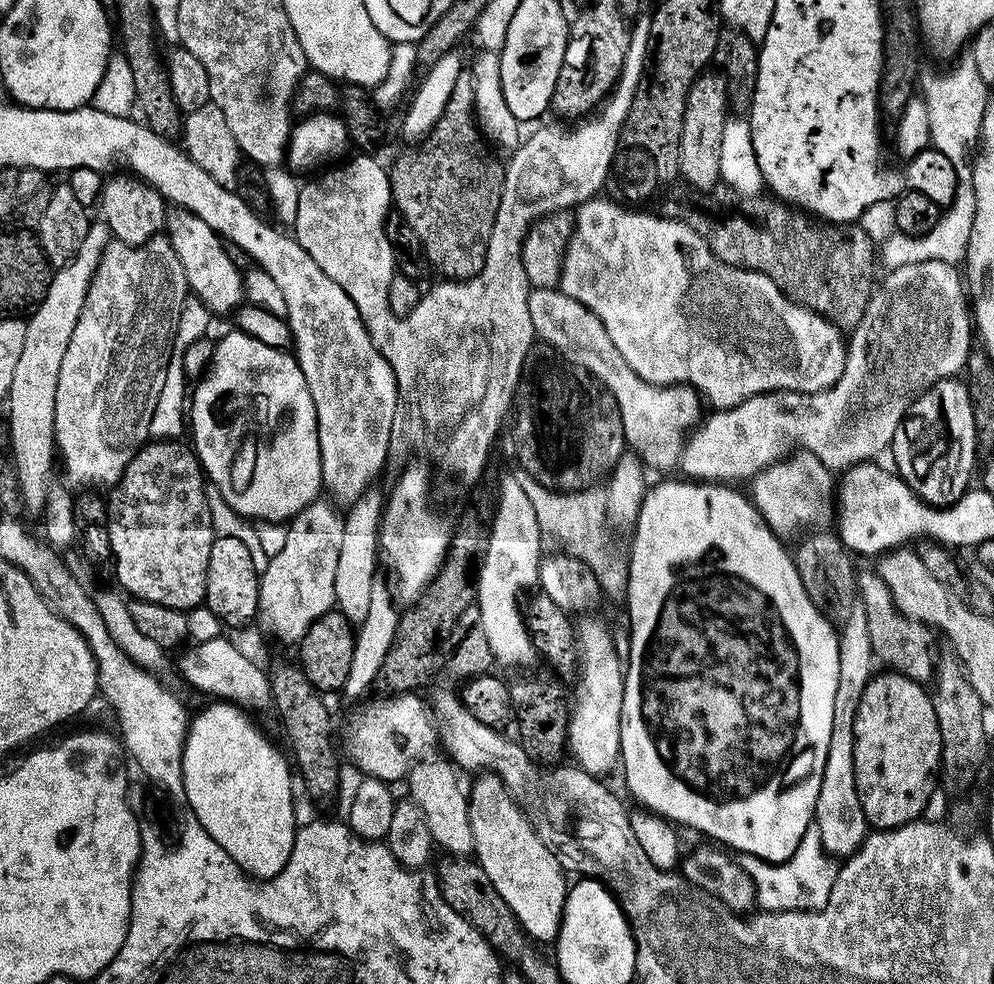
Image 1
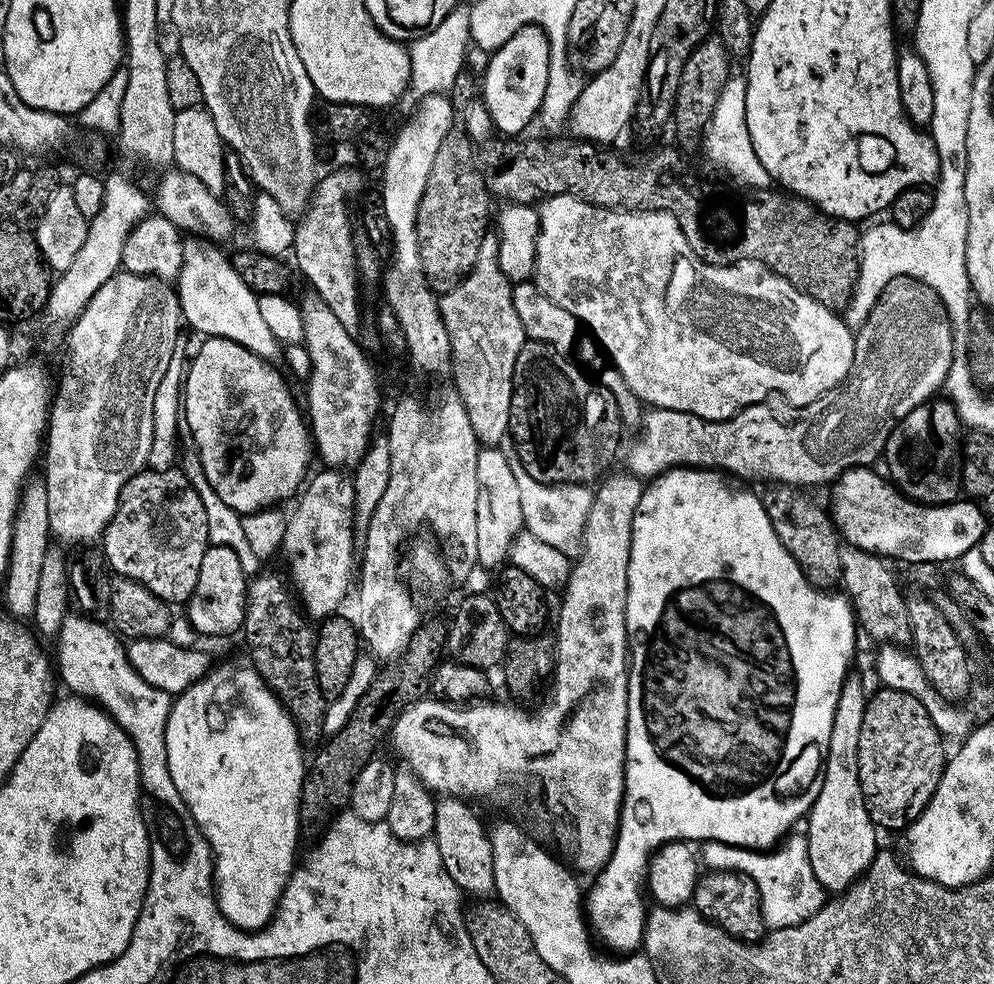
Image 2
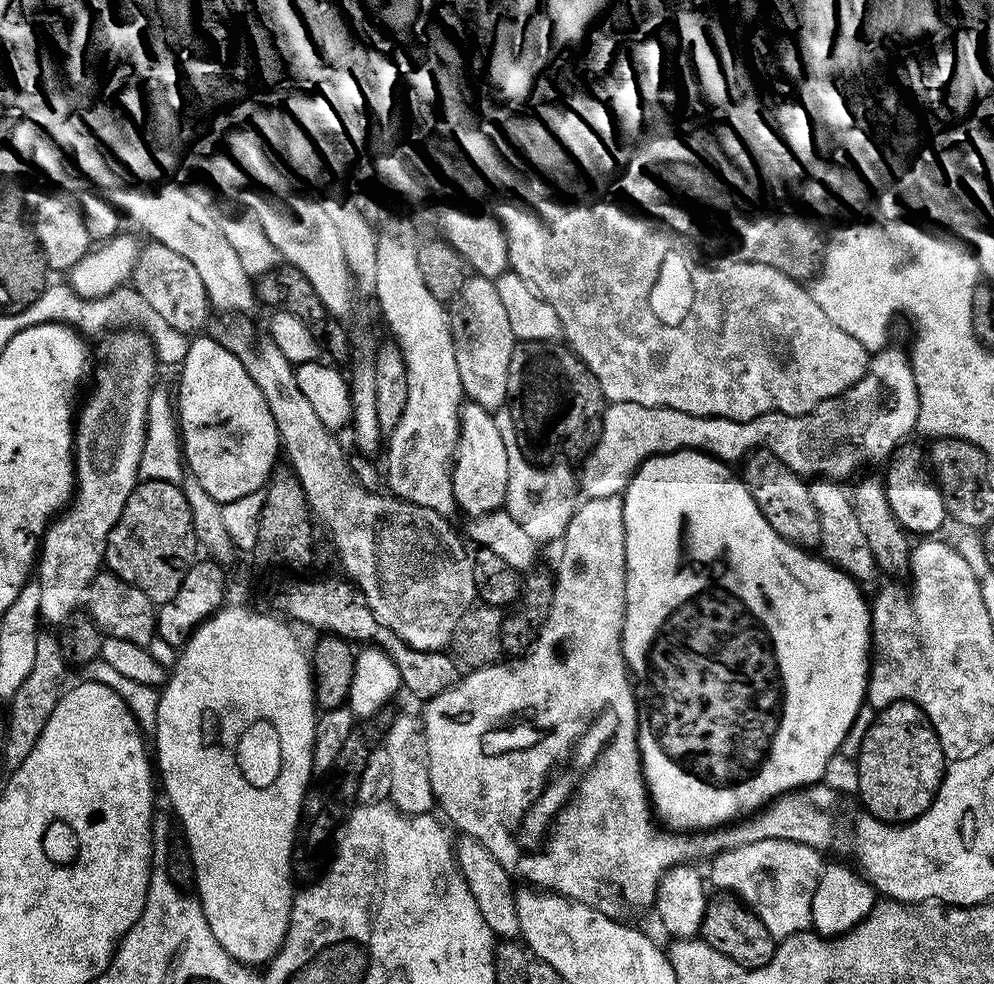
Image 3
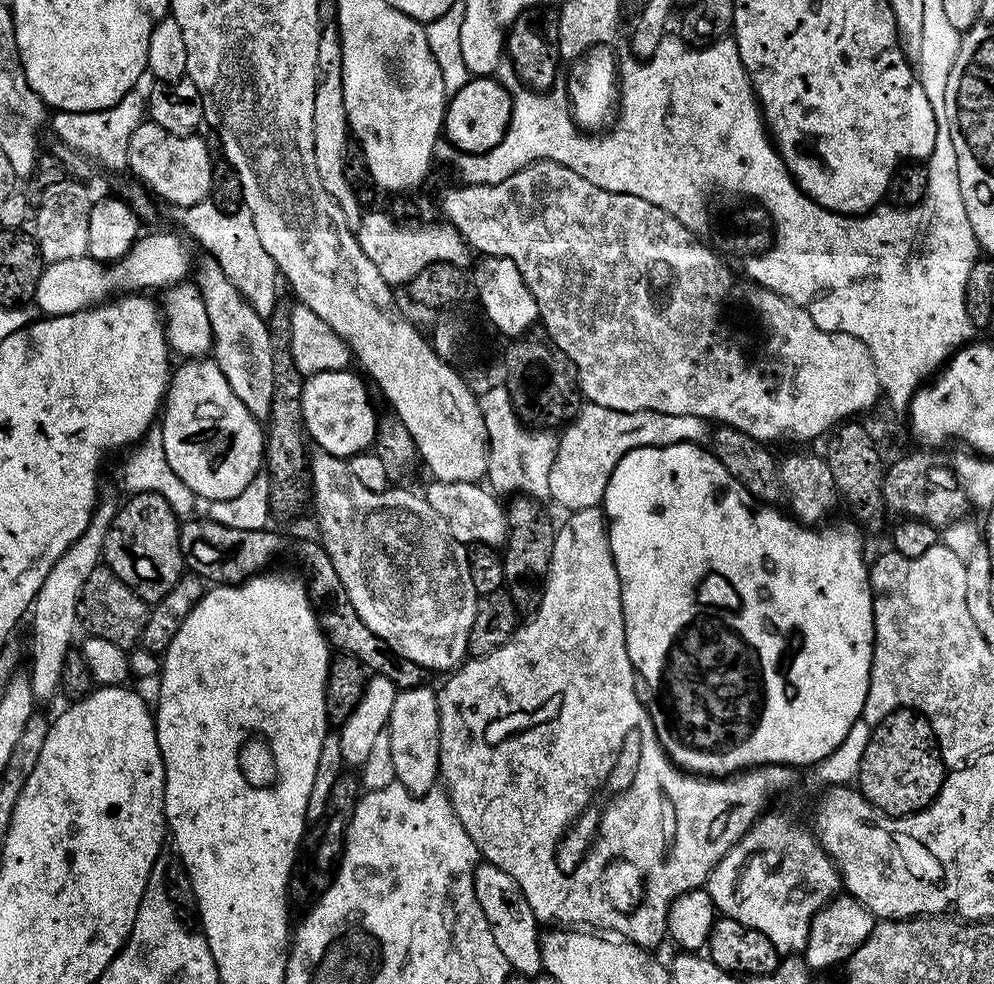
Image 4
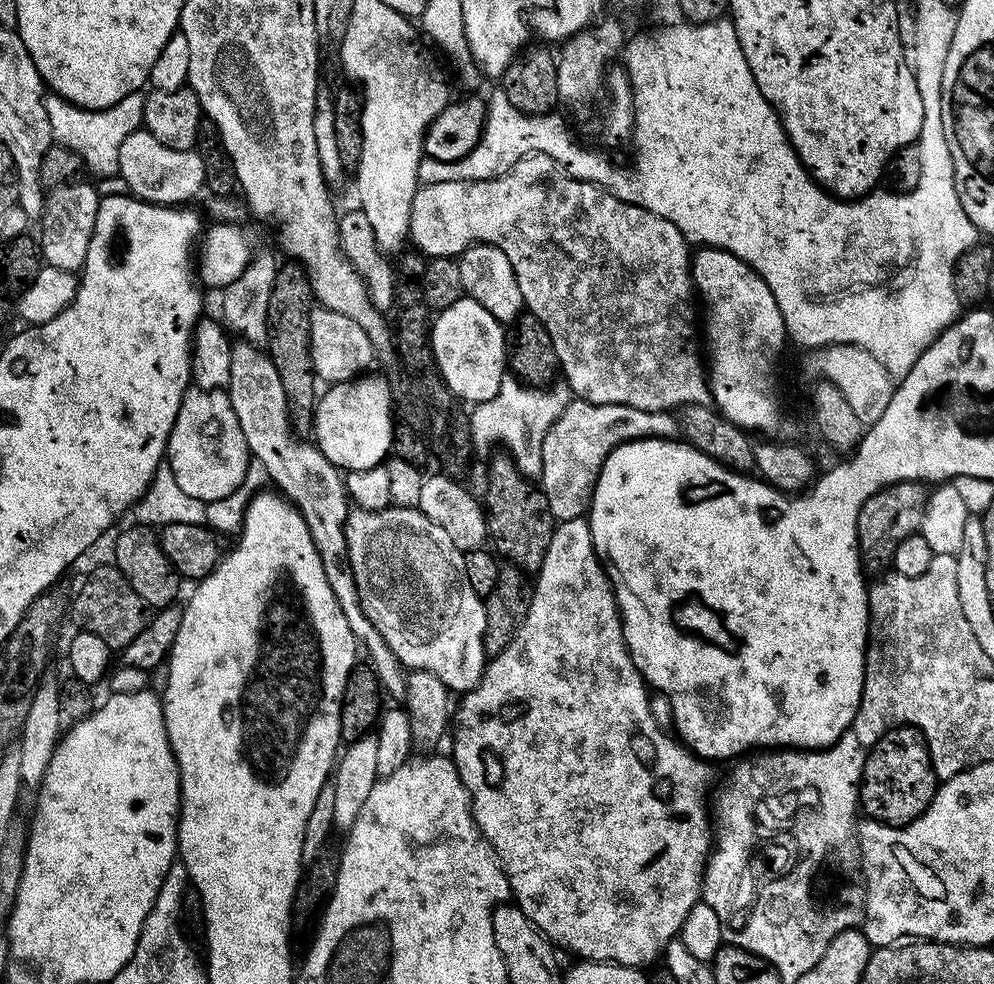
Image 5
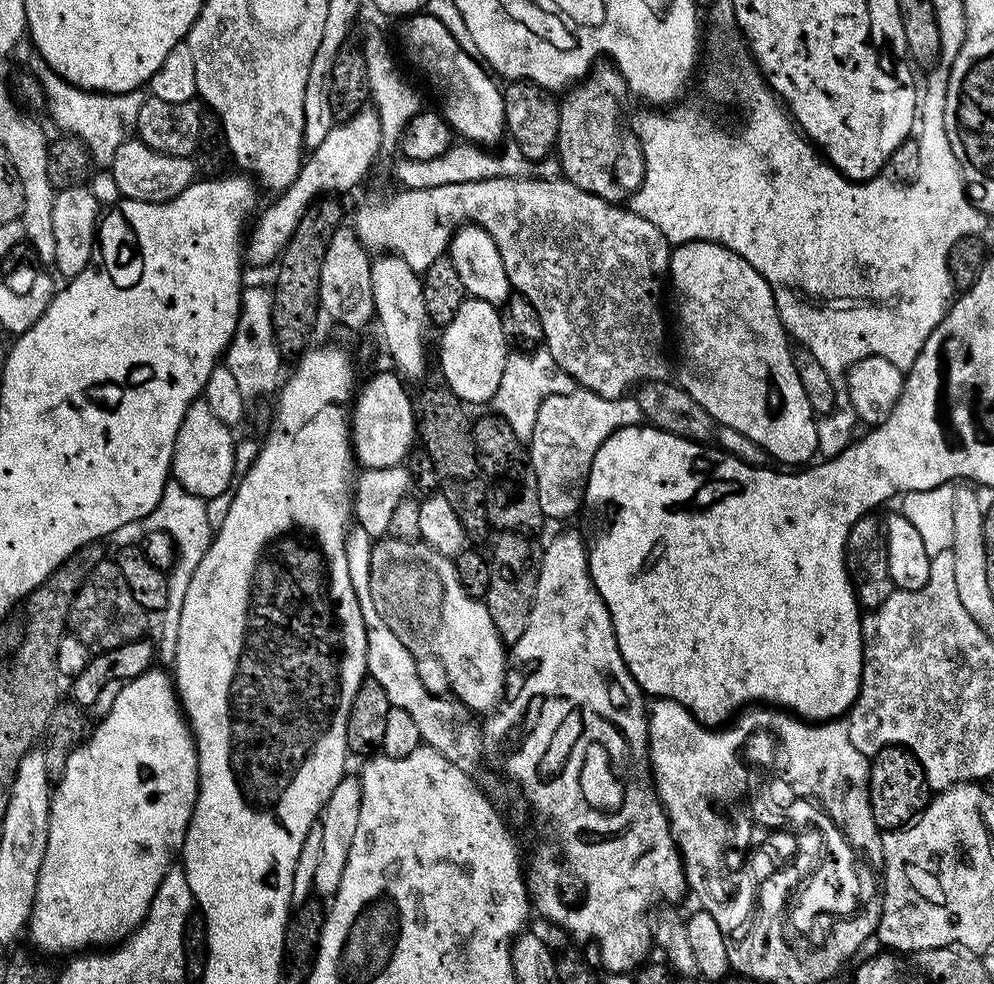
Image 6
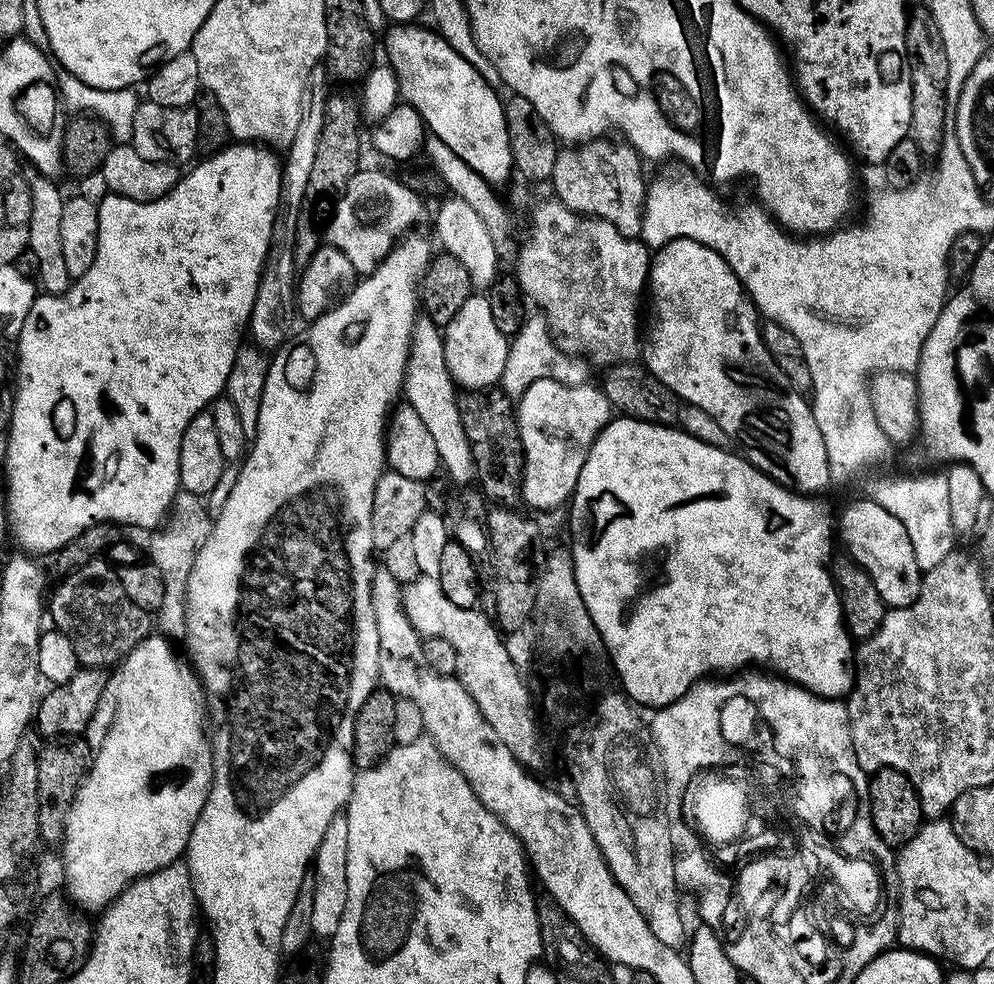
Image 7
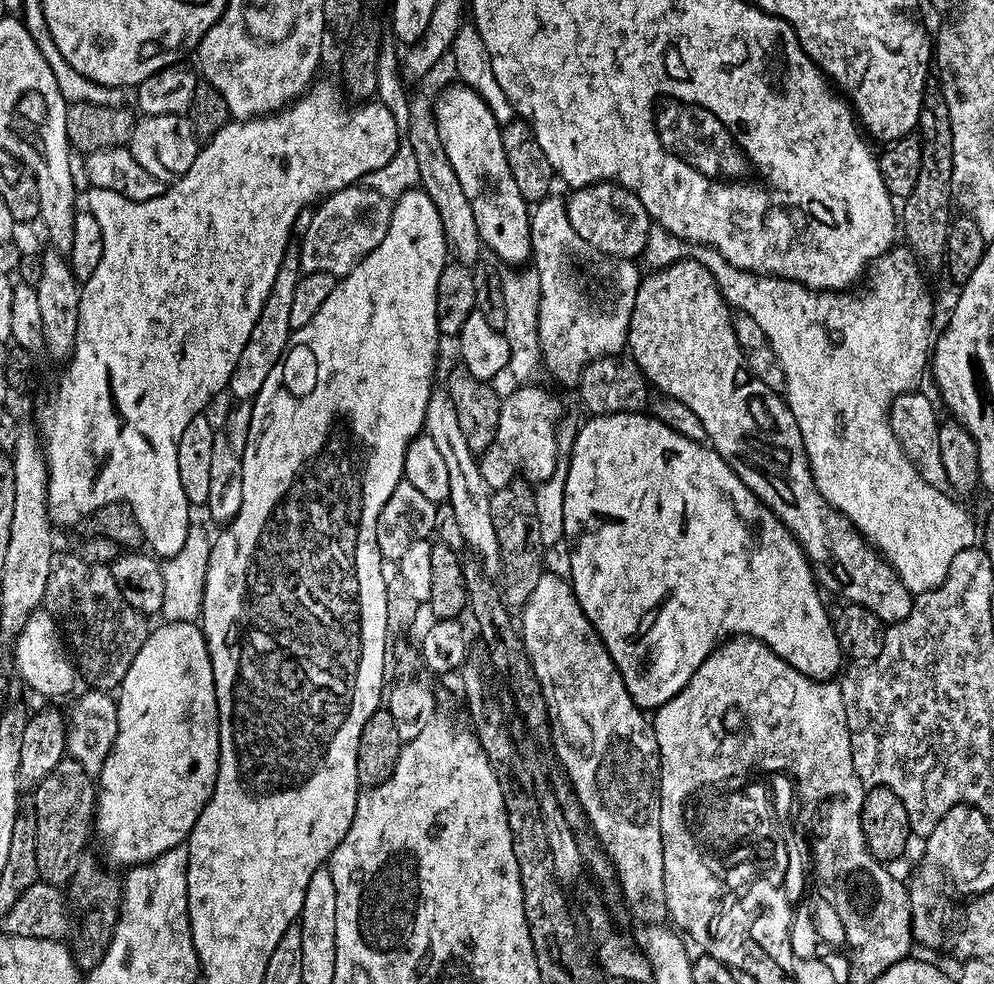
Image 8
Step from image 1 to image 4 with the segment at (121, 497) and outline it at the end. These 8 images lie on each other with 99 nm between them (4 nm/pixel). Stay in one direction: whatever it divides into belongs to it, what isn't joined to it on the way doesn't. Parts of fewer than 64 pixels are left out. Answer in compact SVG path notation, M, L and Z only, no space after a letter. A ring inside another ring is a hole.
M137 492L127 499L125 504L119 505L108 528L102 560L110 571L126 582L126 586L130 586L130 590L137 592L143 600L155 602L166 598L186 572L180 549L181 521L170 502L158 494Z

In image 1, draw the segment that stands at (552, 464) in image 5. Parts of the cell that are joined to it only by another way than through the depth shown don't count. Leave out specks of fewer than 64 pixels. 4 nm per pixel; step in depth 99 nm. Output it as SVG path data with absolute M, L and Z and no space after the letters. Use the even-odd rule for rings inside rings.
M927 260L926 262L914 262L903 264L901 268L891 269L884 281L879 281L874 292L874 306L868 307L866 314L862 314L862 322L851 329L846 340L846 351L844 353L844 369L834 387L828 388L825 392L763 392L757 396L751 396L748 400L742 401L738 406L713 411L713 416L705 415L701 423L695 425L694 431L685 439L684 449L680 452L678 461L679 471L684 471L685 477L696 482L729 482L728 480L751 481L764 468L775 464L777 460L785 455L784 440L793 440L796 446L802 446L803 451L814 454L827 468L833 470L847 470L853 464L863 464L876 458L880 451L887 449L892 443L898 426L903 422L904 415L908 408L923 394L931 384L937 384L939 380L951 380L959 377L966 366L966 358L974 351L974 320L970 315L970 300L966 295L966 284L956 273L953 265L941 260Z

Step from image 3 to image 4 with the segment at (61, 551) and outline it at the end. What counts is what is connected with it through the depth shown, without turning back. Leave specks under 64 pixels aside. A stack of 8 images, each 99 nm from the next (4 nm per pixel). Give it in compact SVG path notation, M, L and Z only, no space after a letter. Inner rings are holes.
M101 499L96 506L96 513L92 516L92 521L87 530L54 562L50 574L46 574L46 582L38 590L35 600L32 601L30 609L30 620L32 616L32 669L30 675L32 678L32 693L36 695L37 701L44 702L51 698L60 688L60 679L62 678L62 666L66 662L66 654L73 651L72 635L78 632L78 621L76 618L76 607L78 598L82 594L82 586L86 586L86 578L94 574L96 568L101 567L102 557L104 554L104 539L108 533L108 528L112 524L113 518L118 511L117 501Z

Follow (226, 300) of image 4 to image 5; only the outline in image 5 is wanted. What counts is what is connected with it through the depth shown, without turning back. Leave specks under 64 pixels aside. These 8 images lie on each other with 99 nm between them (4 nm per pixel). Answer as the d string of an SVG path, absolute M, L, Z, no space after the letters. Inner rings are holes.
M237 343L230 358L230 378L226 391L234 406L234 414L238 414L238 426L242 426L242 436L246 438L251 458L266 466L271 483L277 484L275 487L302 514L324 563L326 580L338 598L338 606L342 606L342 614L346 614L346 622L350 622L350 630L356 636L357 645L363 655L364 652L368 655L367 663L376 671L381 689L387 695L389 692L396 698L403 697L406 669L390 646L386 646L386 638L374 630L374 622L366 618L358 598L358 586L354 586L354 574L348 565L344 523L350 511L350 497L341 470L323 456L315 443L298 438L293 432L292 422L288 418L286 390L282 390L282 378L278 378L278 370L274 370L274 362L268 357L267 351L261 350L255 343Z

